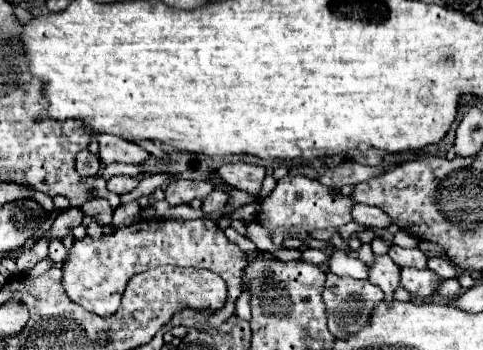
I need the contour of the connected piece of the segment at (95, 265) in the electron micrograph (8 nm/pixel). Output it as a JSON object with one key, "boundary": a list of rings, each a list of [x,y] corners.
{"boundary":[[[142,219],[130,227],[116,229],[102,239],[94,241],[84,237],[74,241],[68,263],[64,265],[64,289],[72,301],[82,305],[86,311],[94,311],[100,317],[112,316],[120,306],[124,287],[136,273],[154,269],[158,265],[180,265],[180,267],[202,267],[218,273],[228,285],[226,307],[216,315],[206,313],[180,313],[180,325],[210,329],[222,325],[234,315],[234,303],[242,293],[242,269],[246,267],[246,255],[226,239],[218,225],[210,219],[178,221],[178,219]]]}

